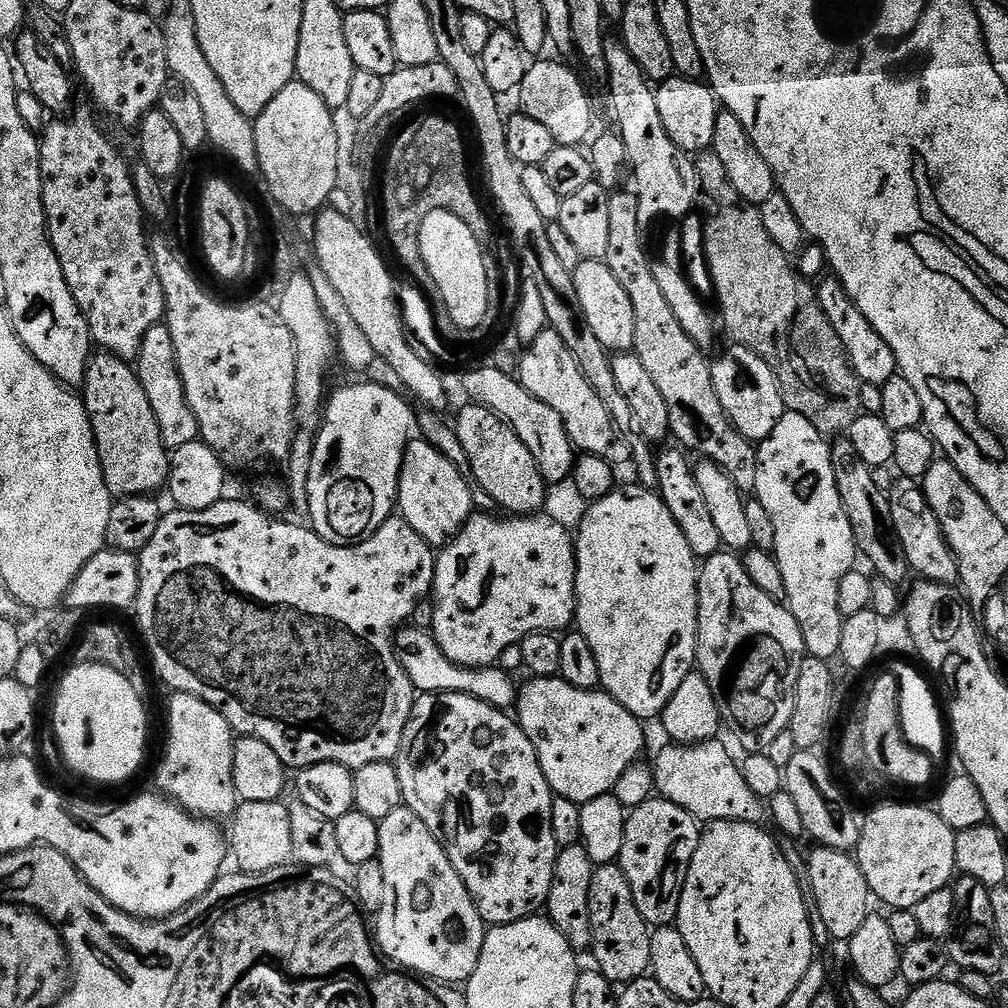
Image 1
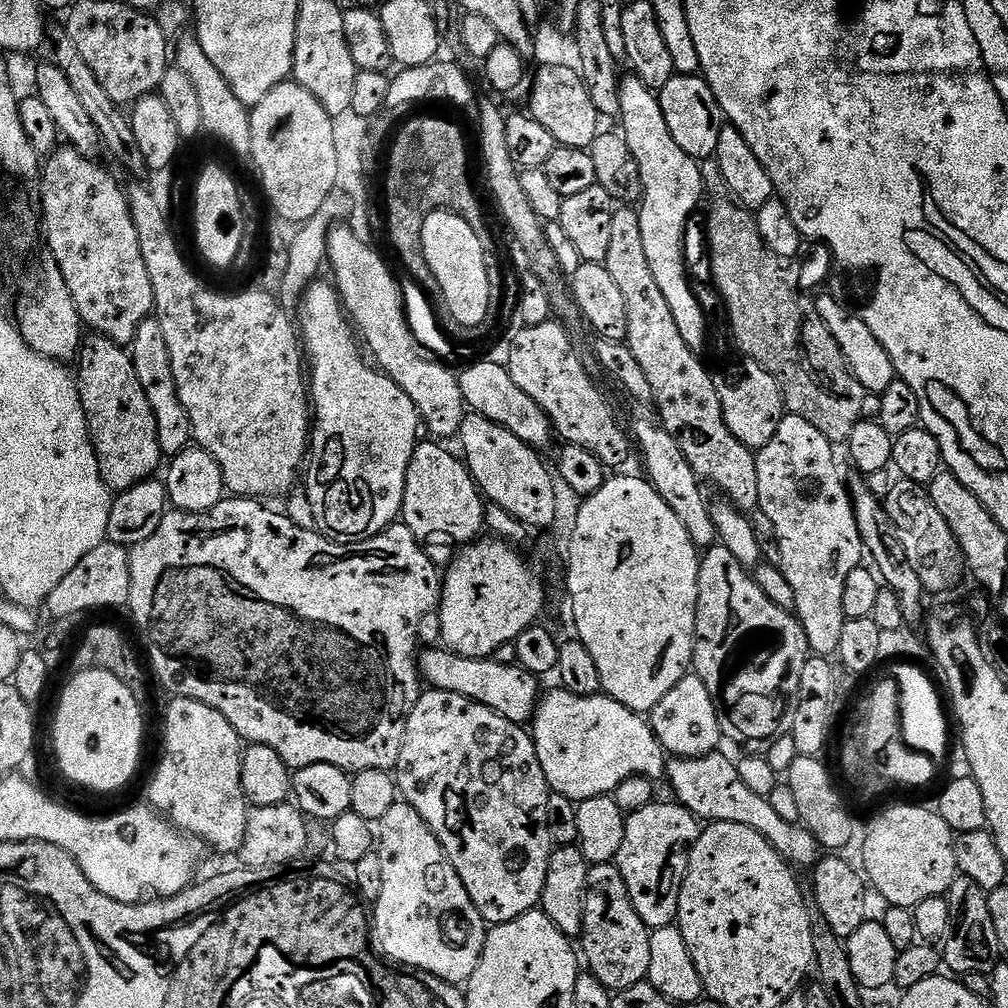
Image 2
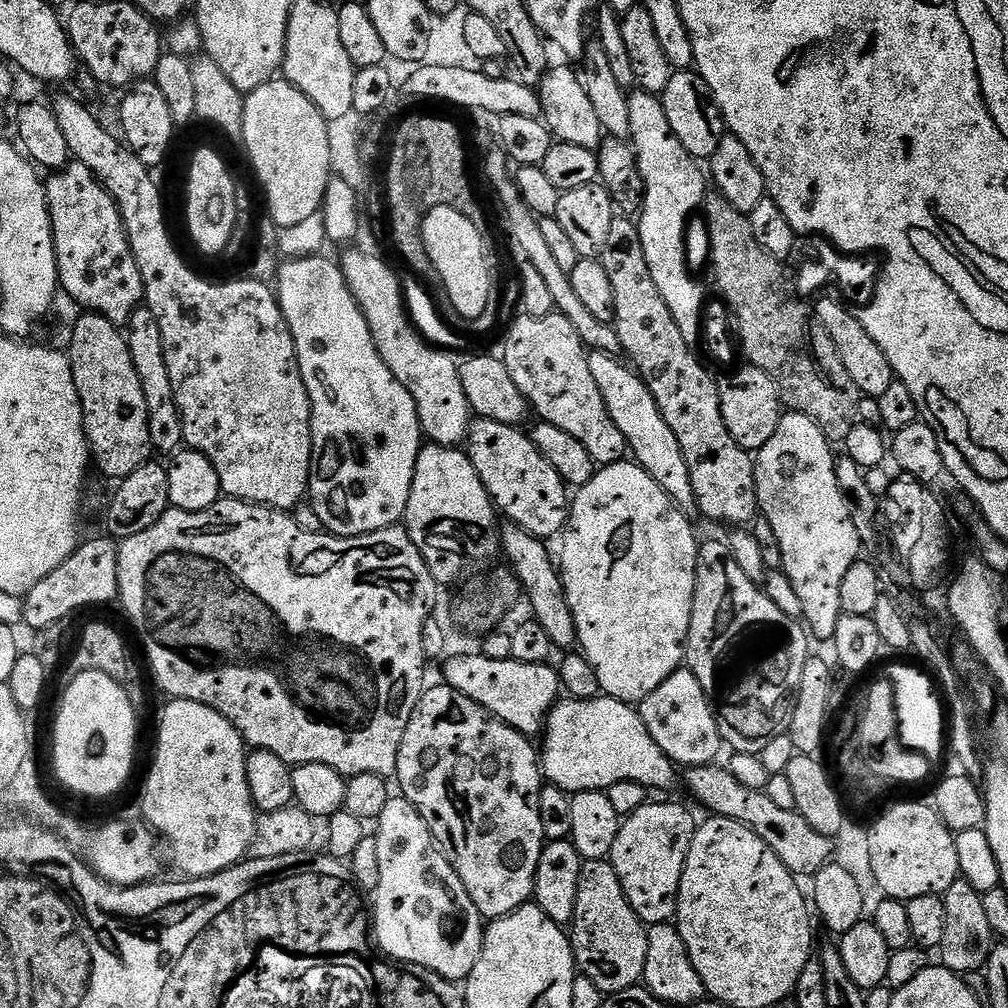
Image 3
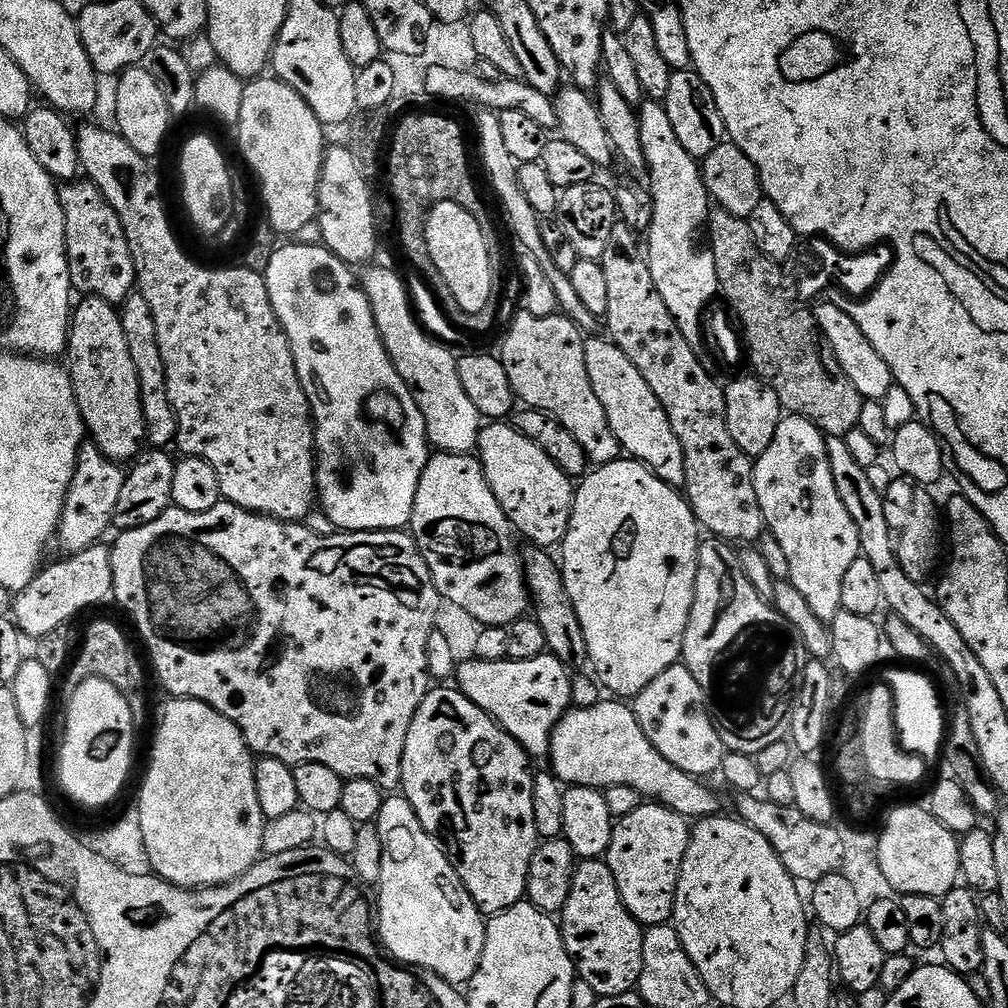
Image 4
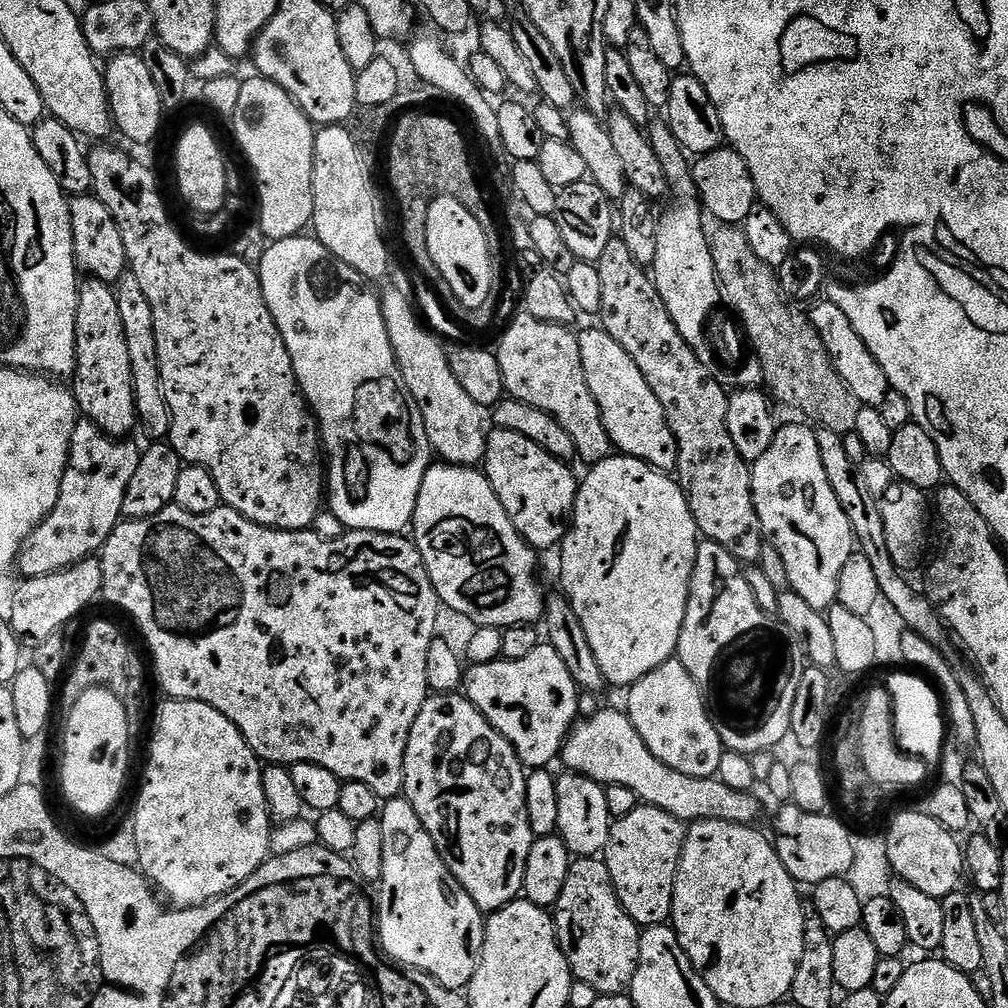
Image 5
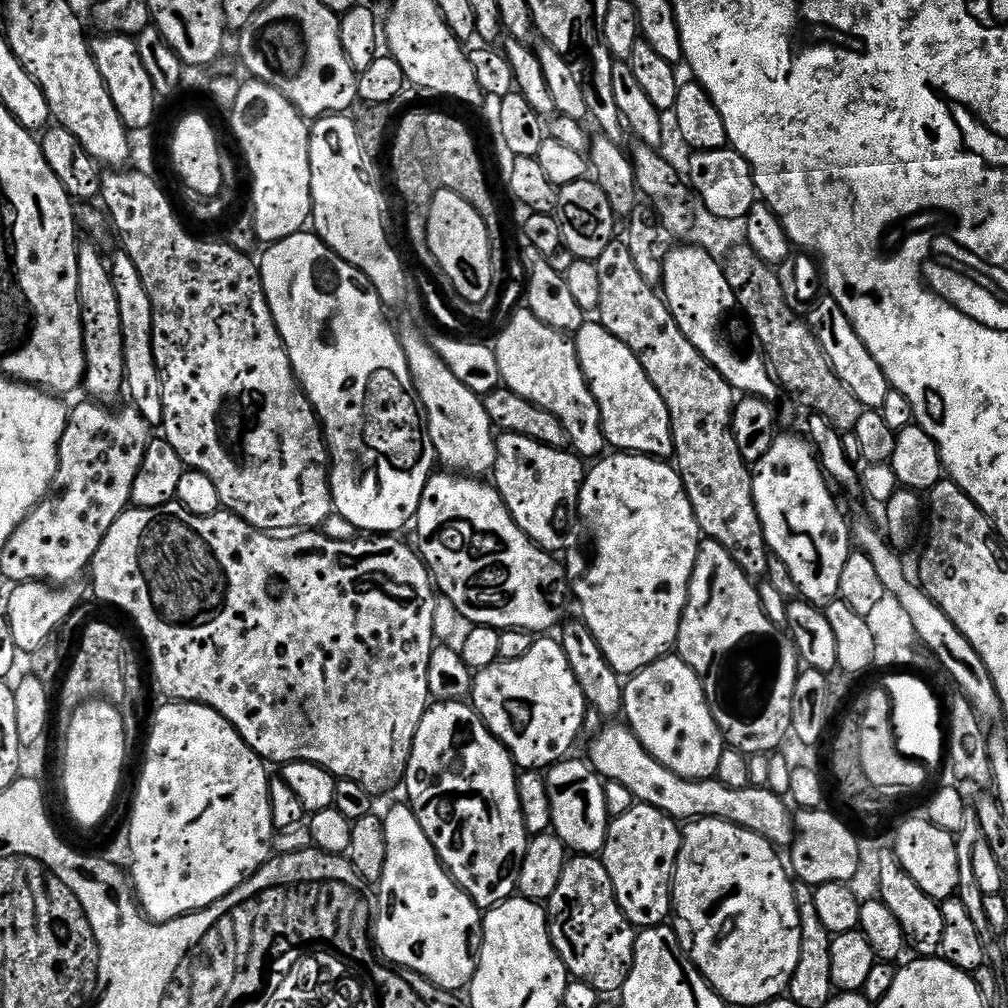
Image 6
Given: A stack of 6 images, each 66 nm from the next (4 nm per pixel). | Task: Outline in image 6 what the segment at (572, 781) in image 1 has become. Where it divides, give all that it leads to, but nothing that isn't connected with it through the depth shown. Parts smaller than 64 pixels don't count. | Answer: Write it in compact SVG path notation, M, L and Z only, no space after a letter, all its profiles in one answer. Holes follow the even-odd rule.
M618 722L609 723L612 724L609 728L602 729L593 738L590 763L605 781L626 786L626 790L630 790L633 801L654 806L677 822L725 820L731 824L742 826L762 838L766 838L773 846L780 850L787 849L792 844L793 836L796 835L795 822L793 820L794 812L786 803L785 797L774 794L768 787L754 788L749 786L746 788L731 788L730 786L726 786L718 778L710 780L687 780L686 778L682 778L678 774L674 774L666 766L658 763L642 746L642 742L638 742L638 738L632 732L631 728L625 726L623 723L620 723L621 725L614 723Z

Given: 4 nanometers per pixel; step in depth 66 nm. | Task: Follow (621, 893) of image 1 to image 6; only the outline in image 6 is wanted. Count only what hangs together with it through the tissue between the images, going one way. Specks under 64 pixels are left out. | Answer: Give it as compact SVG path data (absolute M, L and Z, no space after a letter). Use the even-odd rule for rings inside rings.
M573 855L562 870L562 878L554 889L554 894L546 902L548 929L552 935L552 944L575 979L586 982L596 992L619 993L632 969L637 929L633 928L624 911L618 906L610 874L606 874L603 859L596 856Z

